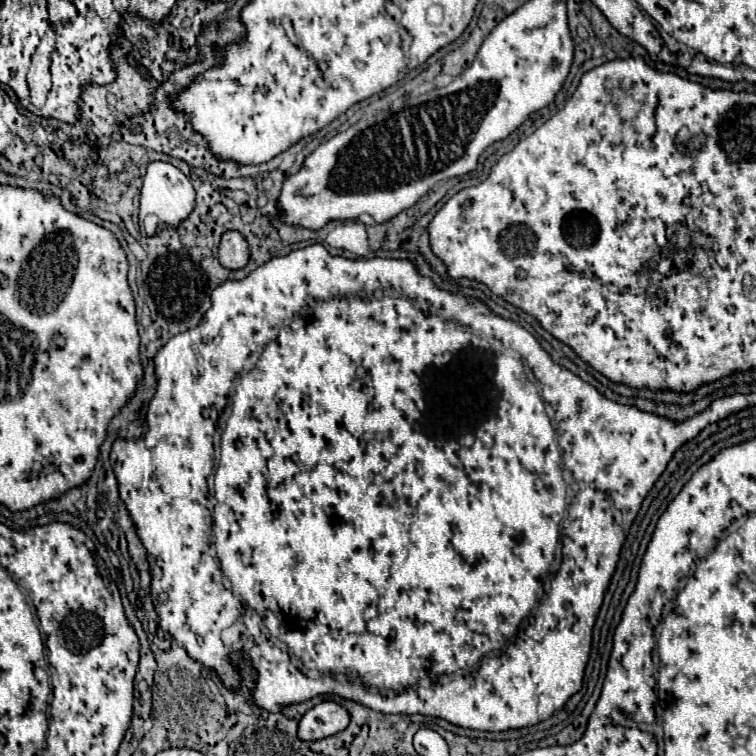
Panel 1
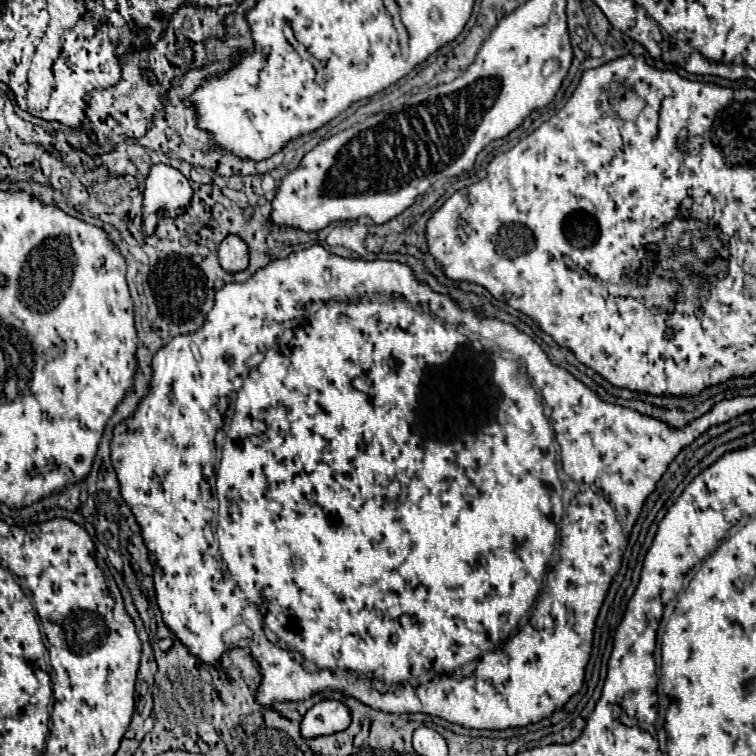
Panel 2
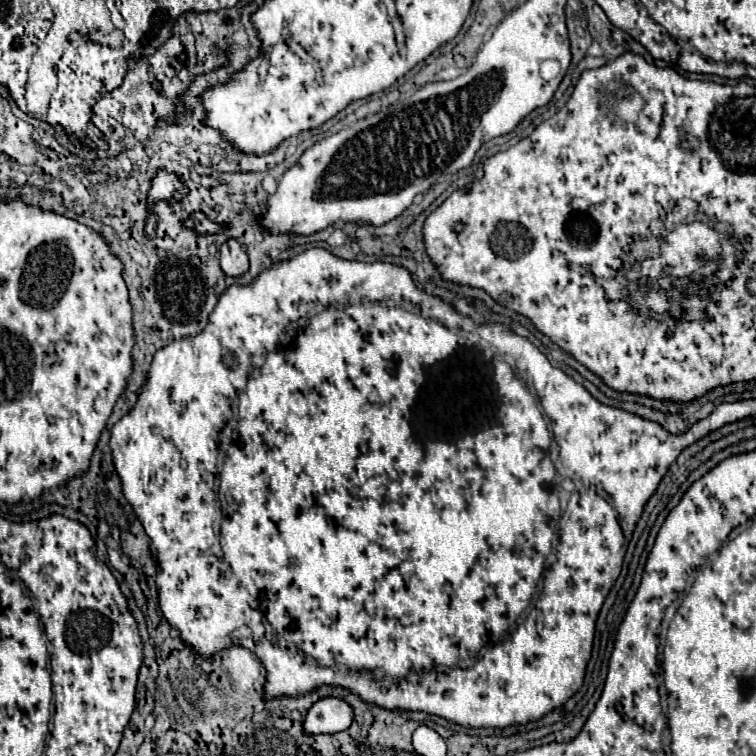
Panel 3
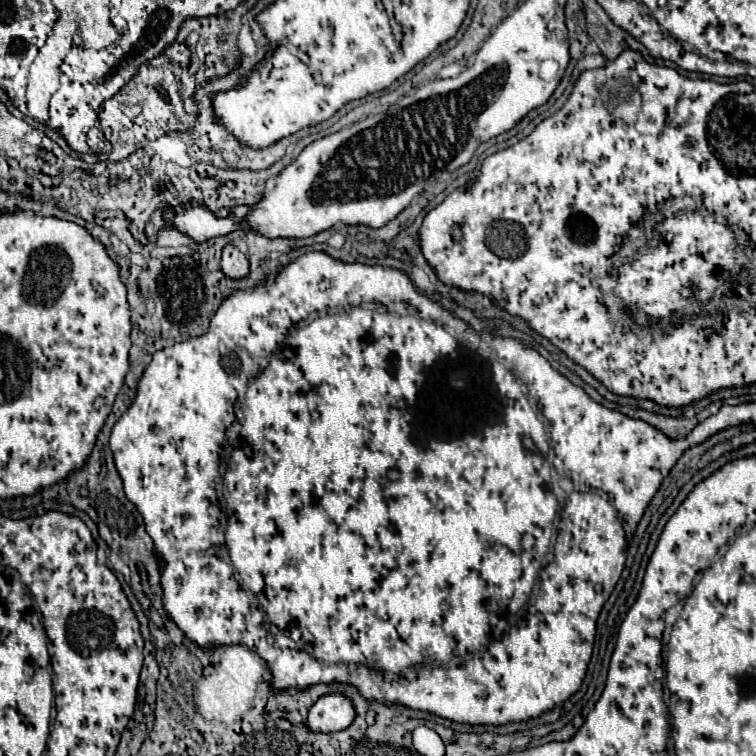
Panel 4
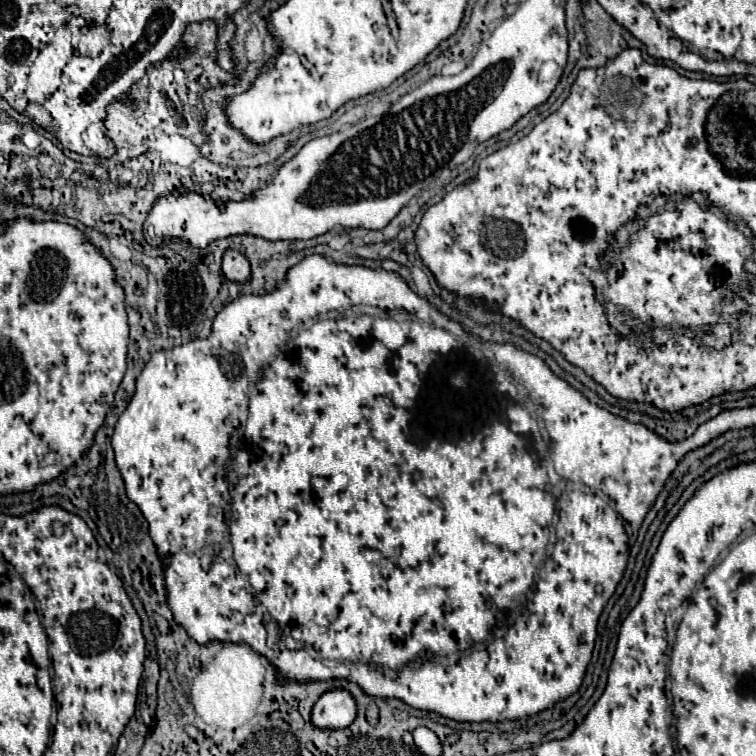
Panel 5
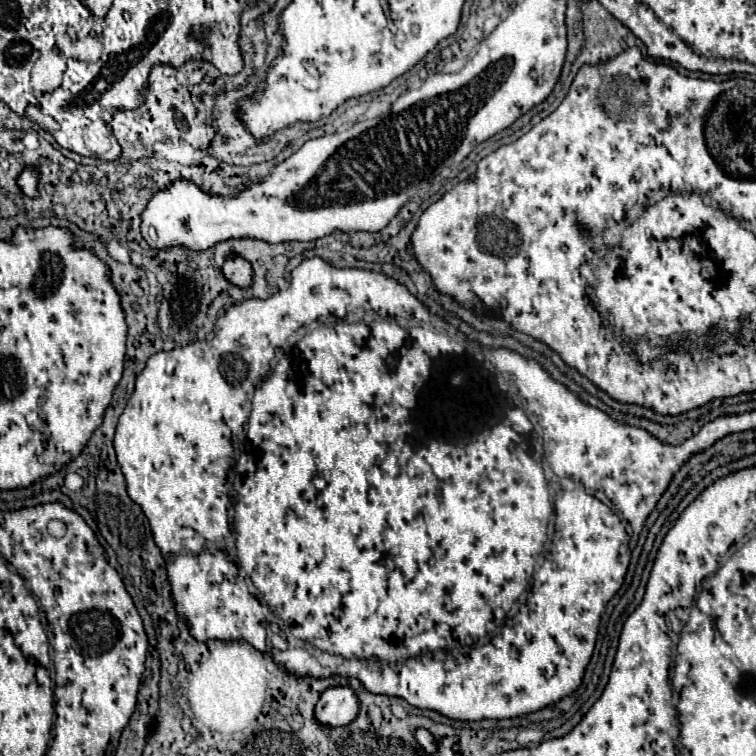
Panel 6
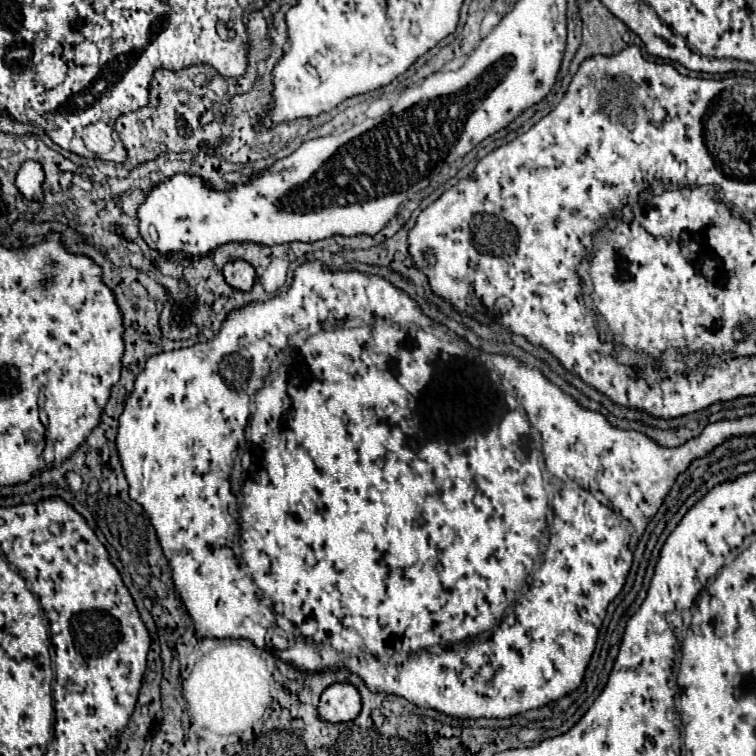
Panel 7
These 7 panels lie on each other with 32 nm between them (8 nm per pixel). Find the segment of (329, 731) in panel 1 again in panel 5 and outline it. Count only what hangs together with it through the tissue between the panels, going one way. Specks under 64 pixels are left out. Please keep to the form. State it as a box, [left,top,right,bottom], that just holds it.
[312,690,356,728]

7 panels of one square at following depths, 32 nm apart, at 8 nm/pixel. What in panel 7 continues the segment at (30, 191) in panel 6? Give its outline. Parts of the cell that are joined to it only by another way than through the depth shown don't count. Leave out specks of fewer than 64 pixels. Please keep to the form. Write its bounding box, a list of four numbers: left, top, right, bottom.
[16,160,44,200]

